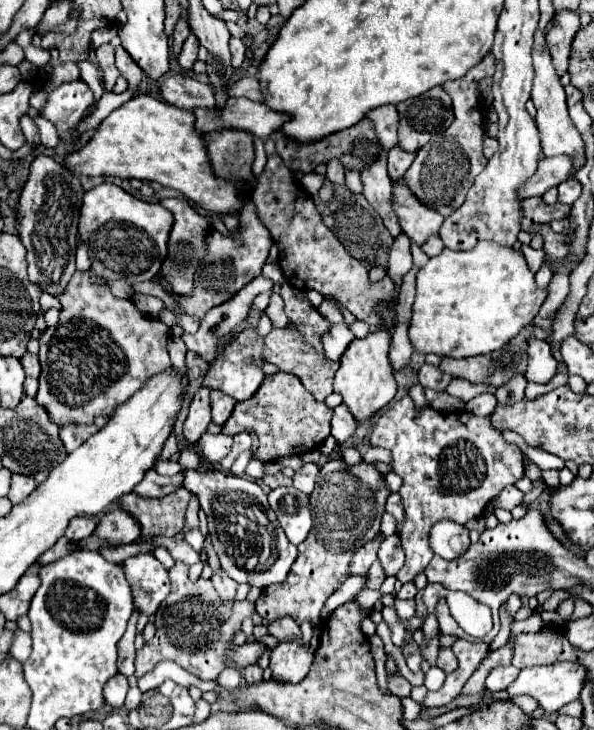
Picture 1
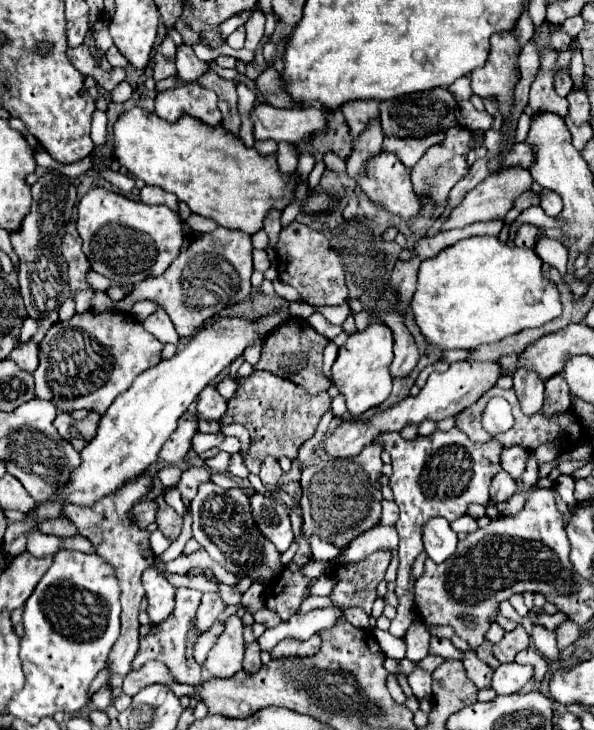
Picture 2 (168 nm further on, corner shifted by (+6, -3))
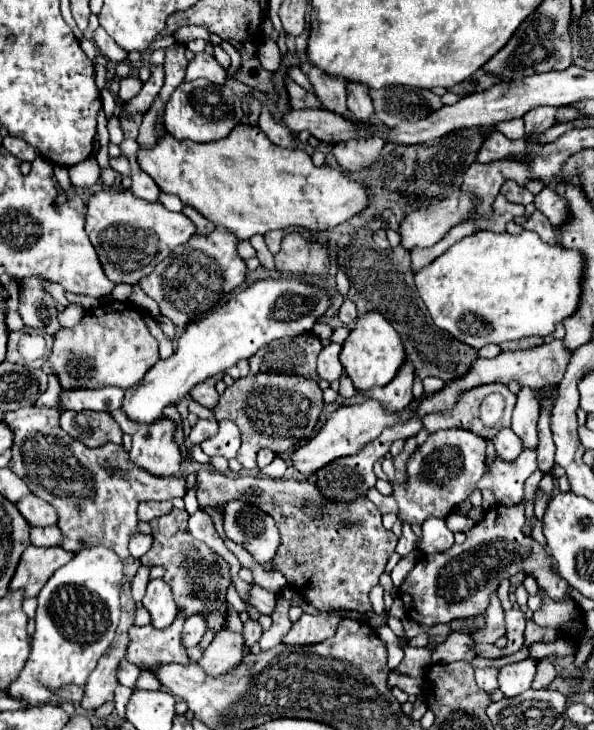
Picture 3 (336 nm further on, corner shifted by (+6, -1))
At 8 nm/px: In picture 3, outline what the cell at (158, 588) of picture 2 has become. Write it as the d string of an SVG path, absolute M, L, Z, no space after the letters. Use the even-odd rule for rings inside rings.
M162 578L148 582L148 590L142 604L150 612L154 628L166 628L168 624L174 622L178 612L176 602L172 598L172 590L168 584L164 584Z

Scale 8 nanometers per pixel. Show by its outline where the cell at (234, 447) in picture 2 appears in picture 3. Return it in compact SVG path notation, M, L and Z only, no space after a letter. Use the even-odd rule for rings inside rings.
M222 420L218 422L220 430L214 438L204 440L200 446L208 456L224 456L232 460L240 448L240 430L234 426L234 422Z

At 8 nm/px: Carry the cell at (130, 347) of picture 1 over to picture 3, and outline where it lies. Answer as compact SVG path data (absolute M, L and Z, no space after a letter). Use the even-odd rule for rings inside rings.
M110 300L106 306L88 310L74 328L60 328L54 336L48 368L58 376L62 390L80 388L130 388L144 378L146 370L160 360L158 340L148 332L132 302Z

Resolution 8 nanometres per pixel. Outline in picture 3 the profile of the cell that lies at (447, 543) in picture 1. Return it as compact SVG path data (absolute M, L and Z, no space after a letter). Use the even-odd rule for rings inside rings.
M428 518L422 524L422 544L420 550L426 554L446 552L454 544L454 534L448 530L446 522L440 518Z

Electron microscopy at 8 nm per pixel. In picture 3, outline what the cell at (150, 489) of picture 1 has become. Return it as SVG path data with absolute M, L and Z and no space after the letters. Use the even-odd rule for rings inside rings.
M220 472L196 474L196 496L200 506L216 506L216 502L242 500L252 502L276 520L282 536L280 550L274 558L292 586L322 612L350 608L370 612L370 590L378 584L388 558L394 554L398 538L394 532L384 530L380 510L368 500L360 498L352 504L334 504L320 498L320 492L310 482L298 480L270 480L254 476L228 478Z

